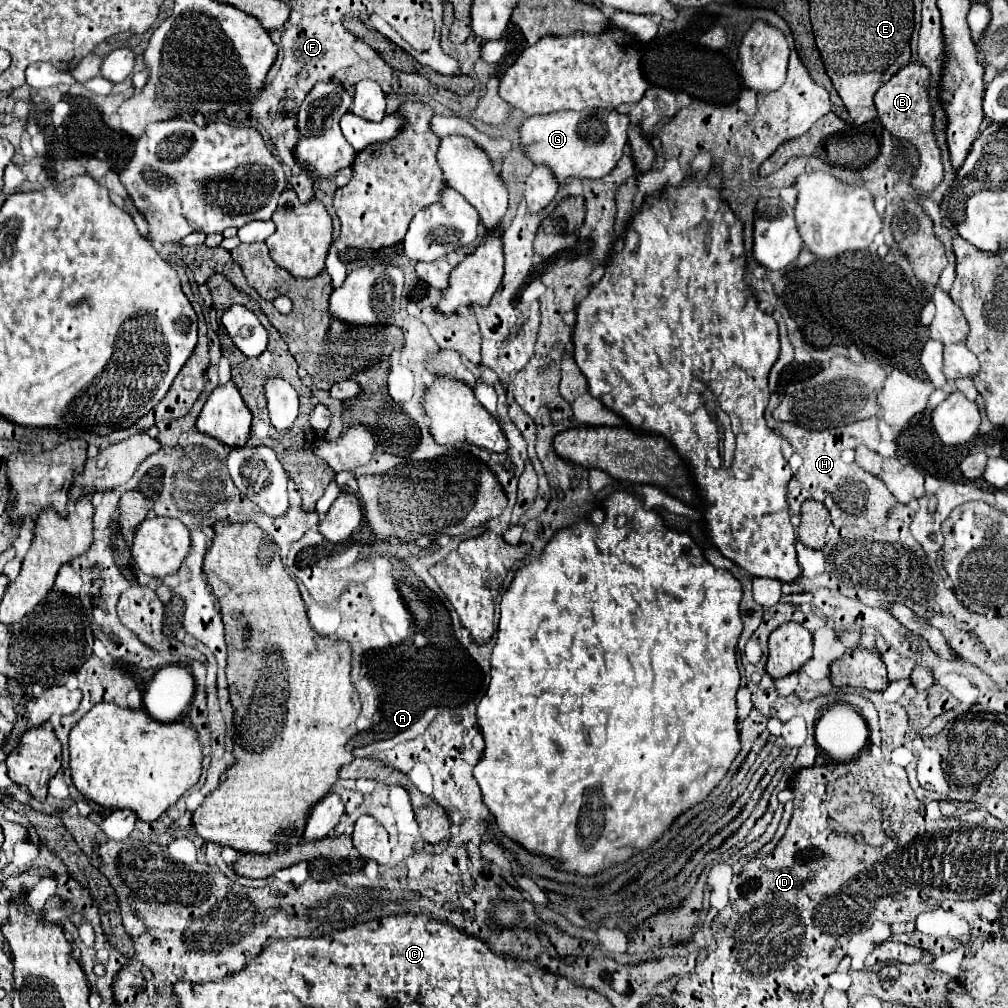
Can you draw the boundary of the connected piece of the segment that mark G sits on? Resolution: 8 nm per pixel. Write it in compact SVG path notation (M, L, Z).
M586 109L586 111L558 111L550 115L532 115L520 127L520 143L524 155L534 165L548 167L556 181L562 185L566 179L600 179L608 175L622 157L622 149L628 143L628 127L630 119L624 113L612 109Z

